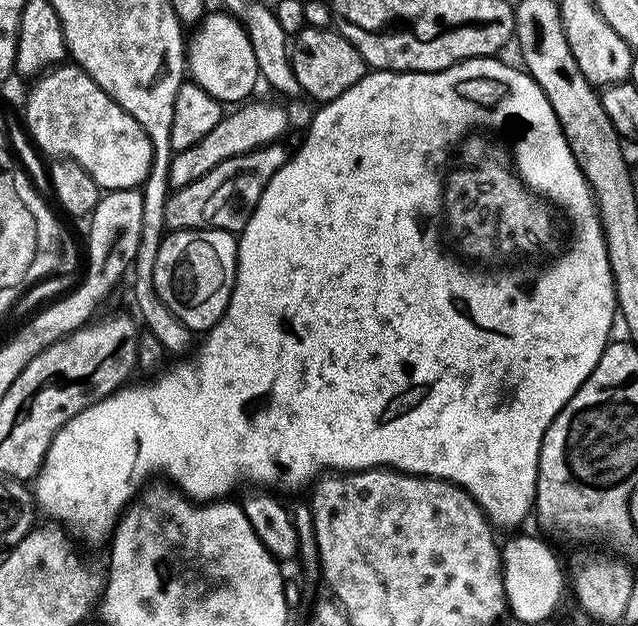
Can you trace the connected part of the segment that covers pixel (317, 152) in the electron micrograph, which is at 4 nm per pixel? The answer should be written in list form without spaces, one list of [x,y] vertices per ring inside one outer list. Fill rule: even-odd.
[[[489,57],[487,59],[463,59],[461,63],[456,63],[453,67],[447,67],[441,71],[381,71],[372,69],[359,83],[350,85],[350,89],[346,89],[346,93],[323,104],[319,108],[321,111],[313,117],[312,124],[308,127],[308,136],[305,137],[304,144],[294,151],[294,154],[284,162],[282,169],[278,169],[278,173],[274,173],[274,177],[270,177],[250,221],[244,226],[243,231],[239,232],[236,284],[224,310],[224,316],[219,321],[221,328],[236,327],[236,332],[232,335],[234,342],[241,343],[244,347],[269,347],[272,351],[220,351],[220,343],[216,338],[219,337],[221,328],[214,326],[201,338],[204,340],[201,341],[200,348],[198,348],[198,343],[195,348],[195,351],[197,350],[196,356],[189,363],[176,363],[169,371],[166,371],[167,369],[161,370],[156,376],[161,375],[153,383],[134,384],[135,382],[133,382],[131,385],[121,387],[112,395],[107,395],[105,399],[91,403],[86,409],[82,409],[82,413],[75,415],[54,437],[44,458],[44,463],[40,466],[40,472],[36,474],[34,480],[35,506],[39,510],[41,507],[52,518],[49,520],[67,528],[77,540],[80,538],[85,539],[88,543],[107,544],[115,532],[120,516],[124,514],[128,504],[137,494],[136,486],[147,475],[156,475],[161,471],[169,479],[165,479],[169,484],[175,485],[187,498],[193,501],[220,501],[231,496],[228,494],[239,483],[246,482],[248,478],[252,478],[256,483],[265,483],[268,486],[265,488],[268,489],[276,489],[272,487],[300,487],[303,483],[308,482],[311,484],[321,474],[321,472],[319,473],[321,467],[324,473],[355,473],[369,469],[395,469],[409,475],[446,479],[449,483],[454,483],[457,487],[467,491],[470,498],[480,506],[480,510],[497,528],[516,527],[527,515],[531,516],[536,502],[536,474],[538,473],[538,461],[546,429],[552,424],[554,417],[558,417],[558,413],[566,405],[566,401],[570,401],[570,397],[574,397],[576,390],[584,384],[586,377],[590,377],[590,373],[598,365],[602,353],[608,348],[610,342],[608,334],[612,331],[612,318],[614,320],[617,318],[618,308],[612,270],[604,244],[604,230],[600,227],[600,214],[596,212],[596,199],[584,179],[584,174],[580,172],[570,153],[570,145],[566,145],[564,134],[558,125],[558,117],[554,113],[546,93],[542,93],[542,89],[532,80],[532,76],[527,71],[519,66],[516,67],[503,63],[500,57]],[[512,139],[520,139],[522,146],[529,147],[528,152],[517,153],[516,163],[512,160]],[[307,343],[308,351],[296,351],[299,347],[306,346]]]

